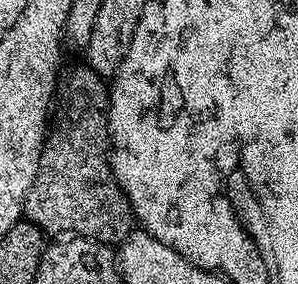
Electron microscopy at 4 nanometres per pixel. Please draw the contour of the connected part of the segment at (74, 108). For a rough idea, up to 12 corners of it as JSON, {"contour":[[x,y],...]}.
{"contour":[[106,79],[60,87],[24,217],[49,236],[120,244]]}

